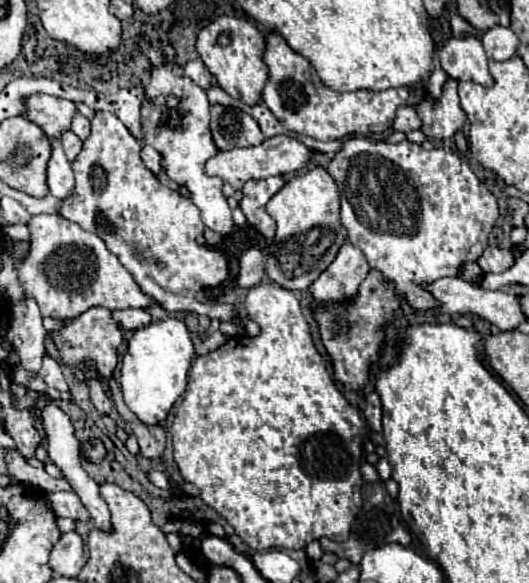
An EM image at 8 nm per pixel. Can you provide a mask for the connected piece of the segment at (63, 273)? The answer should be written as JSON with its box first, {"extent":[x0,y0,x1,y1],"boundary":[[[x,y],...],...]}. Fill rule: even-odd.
{"extent":[18,214,154,318],"boundary":[[[40,214],[32,216],[30,228],[30,252],[18,266],[18,280],[26,294],[30,294],[44,316],[50,318],[74,318],[92,306],[104,306],[110,310],[120,308],[148,308],[154,306],[154,298],[142,294],[140,286],[134,282],[130,272],[118,262],[114,254],[108,252],[104,240],[92,232],[82,230],[78,224],[62,218],[60,214]]]}

